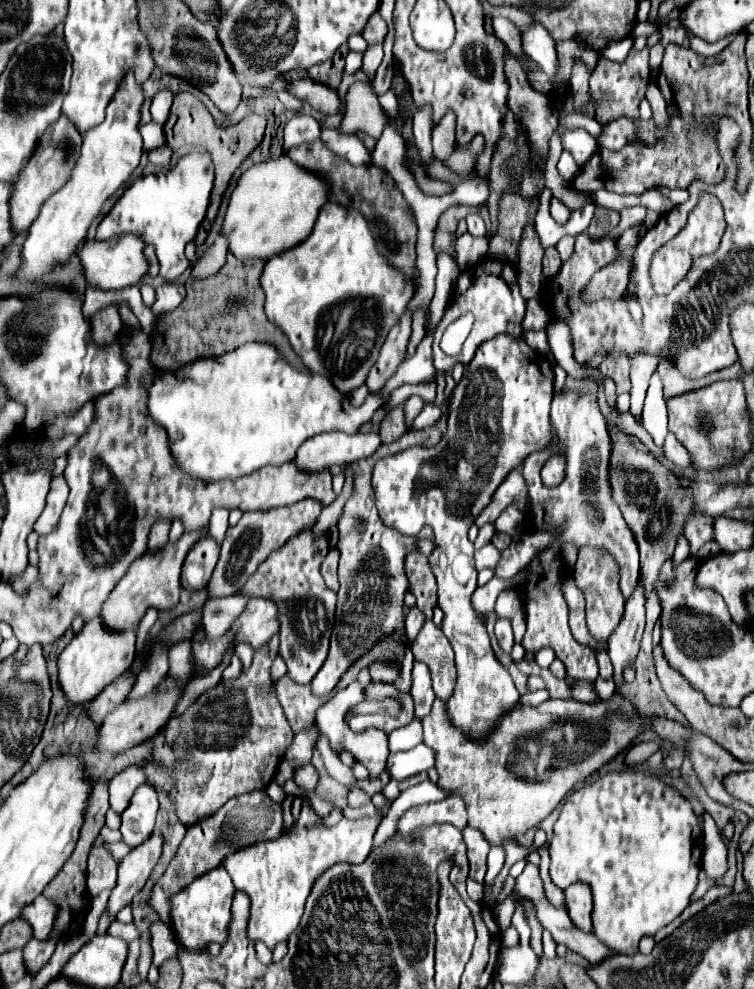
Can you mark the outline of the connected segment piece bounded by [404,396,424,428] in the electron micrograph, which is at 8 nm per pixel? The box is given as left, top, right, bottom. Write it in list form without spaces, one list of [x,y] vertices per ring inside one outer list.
[[[410,396],[410,400],[406,400],[404,404],[404,412],[406,412],[406,426],[410,428],[410,422],[414,420],[414,416],[422,410],[424,406],[424,400],[420,396]]]

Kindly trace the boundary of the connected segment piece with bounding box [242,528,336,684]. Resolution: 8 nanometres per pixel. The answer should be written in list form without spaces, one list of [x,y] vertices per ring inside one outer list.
[[[304,528],[298,536],[292,536],[286,544],[282,544],[282,548],[274,550],[242,586],[242,596],[260,596],[278,604],[278,654],[288,666],[288,676],[298,684],[310,684],[314,674],[324,664],[336,620],[336,592],[324,584],[320,574],[320,564],[326,558],[328,548],[328,534],[314,536],[312,528]]]

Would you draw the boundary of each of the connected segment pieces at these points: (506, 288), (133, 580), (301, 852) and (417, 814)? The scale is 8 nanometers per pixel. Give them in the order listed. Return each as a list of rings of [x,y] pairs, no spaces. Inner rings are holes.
[[[484,260],[484,262],[478,262],[474,268],[464,270],[456,280],[452,302],[450,302],[444,318],[440,320],[436,336],[434,336],[434,366],[436,366],[436,370],[442,370],[442,372],[452,370],[454,362],[458,362],[458,360],[468,364],[472,360],[472,356],[474,356],[474,348],[480,342],[484,342],[484,340],[488,340],[488,338],[492,338],[496,334],[507,332],[517,338],[517,331],[521,331],[521,321],[526,311],[526,304],[528,304],[528,300],[520,294],[518,270],[516,270],[516,266],[512,262]],[[466,312],[474,314],[474,318],[476,318],[474,328],[472,328],[470,336],[466,338],[460,356],[448,356],[440,348],[442,334],[444,334],[448,324],[452,324],[456,318],[460,318]]]
[[[184,532],[182,538],[176,544],[166,544],[160,552],[146,552],[134,564],[130,570],[122,576],[118,586],[110,592],[106,602],[102,604],[100,620],[110,630],[138,630],[142,616],[150,606],[168,610],[178,604],[180,598],[180,568],[188,554],[188,550],[194,546],[196,540],[200,540],[202,532]]]
[[[304,798],[300,818],[294,820],[292,828],[280,838],[256,842],[228,854],[222,860],[222,866],[232,876],[236,890],[244,890],[252,900],[248,938],[262,940],[270,950],[274,950],[276,944],[286,942],[300,924],[314,880],[334,864],[362,864],[370,852],[378,822],[378,818],[340,820],[330,828],[324,826],[322,816],[316,814]]]
[[[450,796],[442,802],[422,804],[406,810],[398,820],[398,834],[412,836],[418,828],[444,824],[444,822],[458,824],[458,828],[466,826],[466,804],[462,804],[462,798]]]

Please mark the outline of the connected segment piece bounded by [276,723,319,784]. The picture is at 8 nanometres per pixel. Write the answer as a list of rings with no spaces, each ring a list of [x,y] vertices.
[[[315,725],[305,731],[302,731],[294,736],[294,742],[292,746],[286,750],[286,756],[284,760],[280,762],[278,766],[278,772],[276,772],[276,780],[280,784],[284,784],[286,778],[292,778],[292,770],[296,766],[302,766],[302,764],[308,764],[310,758],[312,758],[312,746],[314,746],[314,740],[319,736],[319,731]]]

